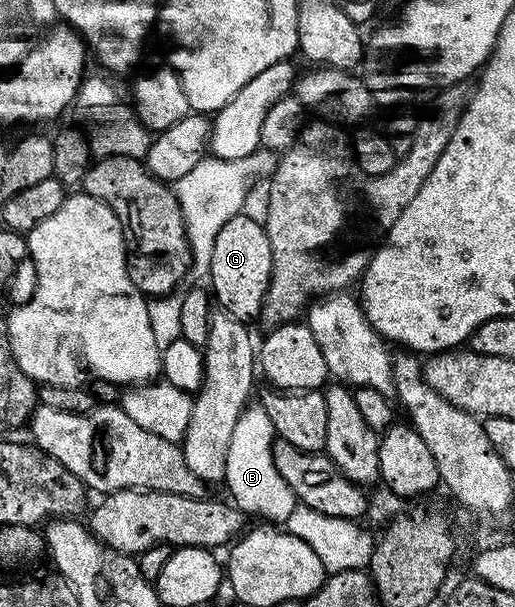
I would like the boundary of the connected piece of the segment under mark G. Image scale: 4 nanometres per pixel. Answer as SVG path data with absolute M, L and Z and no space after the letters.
M240 214L225 222L217 233L214 243L210 291L213 300L222 311L244 322L254 321L267 298L267 287L271 277L271 247L267 229L248 214Z

